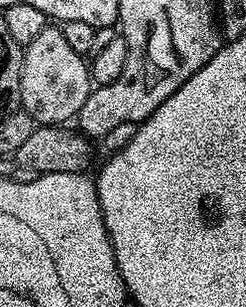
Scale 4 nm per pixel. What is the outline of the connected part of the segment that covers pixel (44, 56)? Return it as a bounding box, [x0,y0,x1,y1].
[19,26,91,126]

